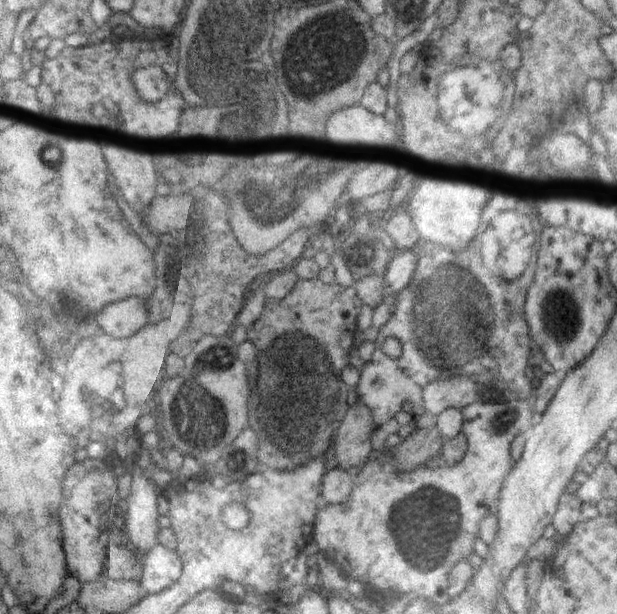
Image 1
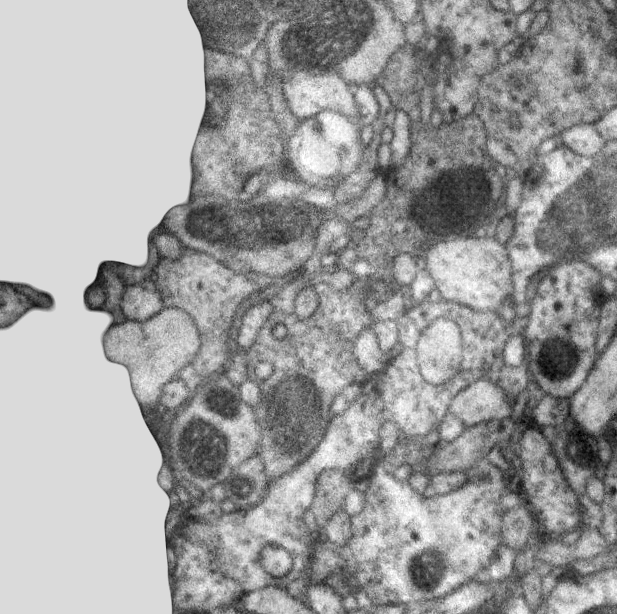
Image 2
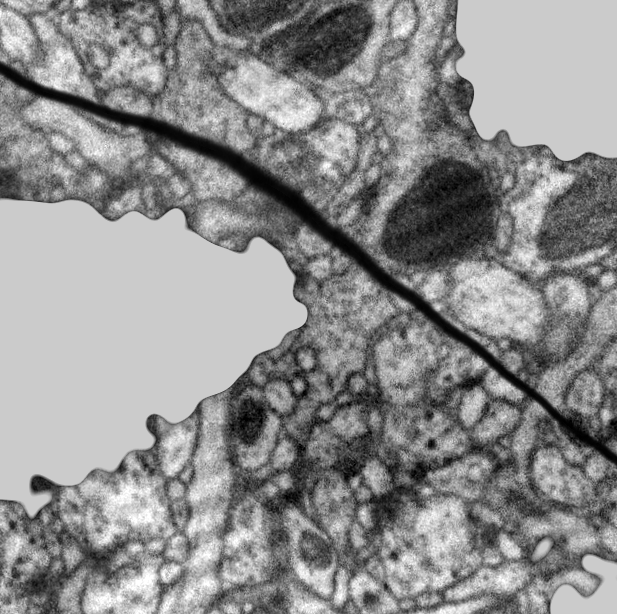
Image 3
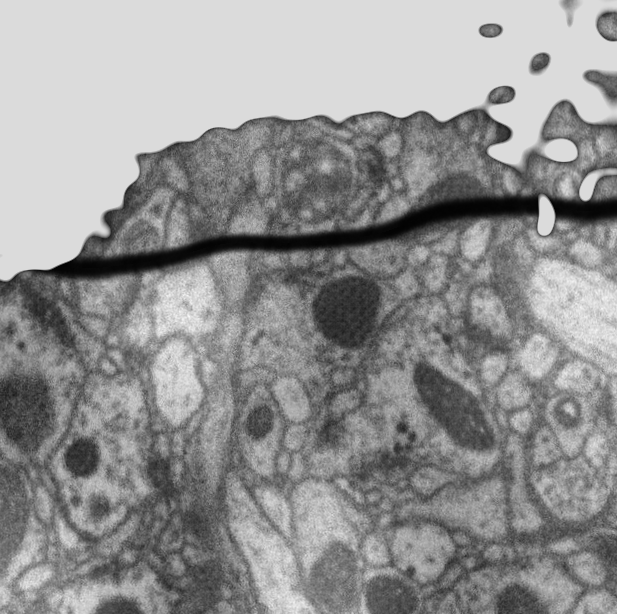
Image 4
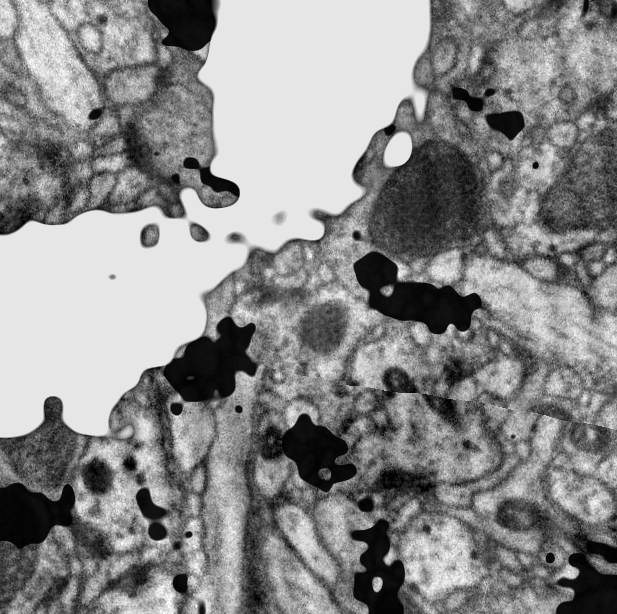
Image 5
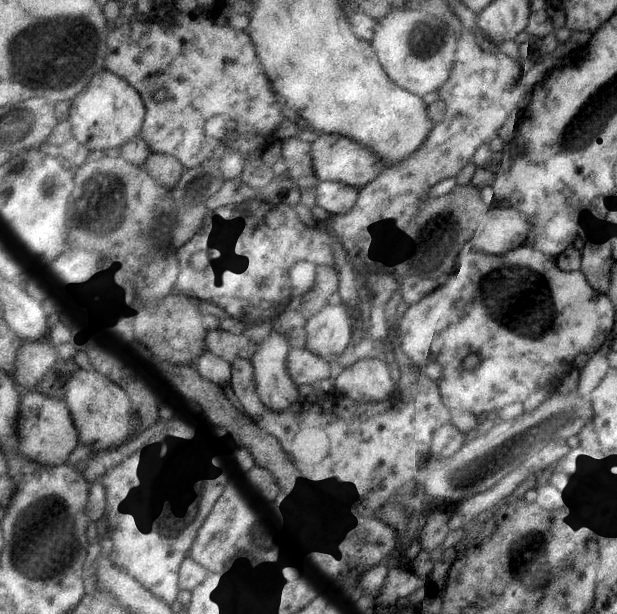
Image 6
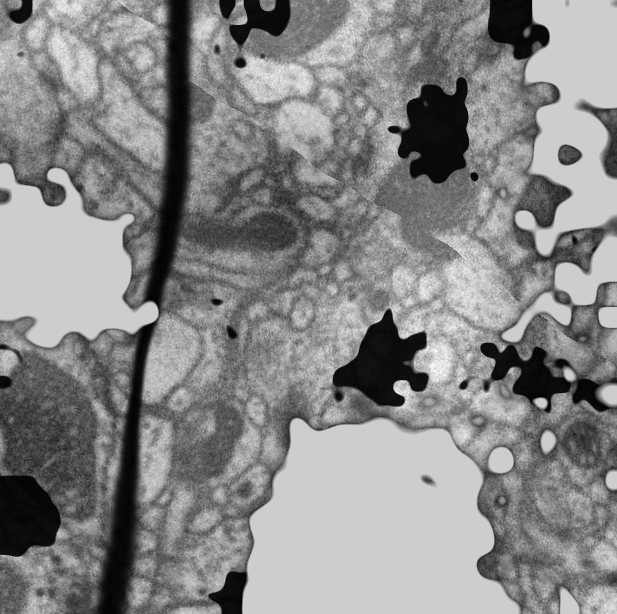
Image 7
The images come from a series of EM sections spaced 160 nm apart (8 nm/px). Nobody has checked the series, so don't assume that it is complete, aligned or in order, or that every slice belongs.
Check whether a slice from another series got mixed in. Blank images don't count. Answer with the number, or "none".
6

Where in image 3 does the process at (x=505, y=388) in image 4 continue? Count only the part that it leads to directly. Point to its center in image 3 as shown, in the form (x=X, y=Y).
(x=501, y=418)

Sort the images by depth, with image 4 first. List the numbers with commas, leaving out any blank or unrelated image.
4, 5, 3, 7, 2, 1

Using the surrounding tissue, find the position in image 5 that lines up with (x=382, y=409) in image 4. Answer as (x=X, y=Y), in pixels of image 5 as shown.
(x=401, y=432)

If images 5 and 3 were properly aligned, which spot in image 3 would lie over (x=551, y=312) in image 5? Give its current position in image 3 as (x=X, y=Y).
(x=564, y=324)

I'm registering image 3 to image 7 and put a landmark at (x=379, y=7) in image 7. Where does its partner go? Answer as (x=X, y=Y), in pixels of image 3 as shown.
(x=399, y=32)

